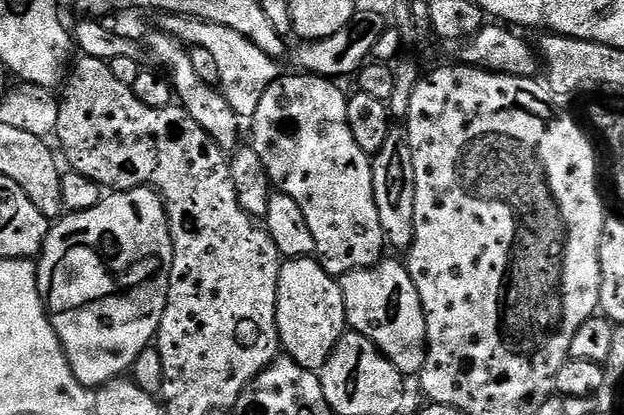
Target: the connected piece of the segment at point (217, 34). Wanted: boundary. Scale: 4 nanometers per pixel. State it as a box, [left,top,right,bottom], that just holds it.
[180,18,280,119]

